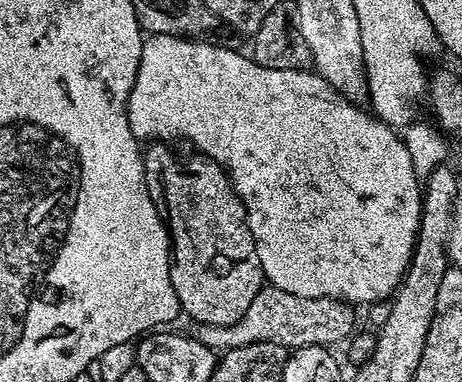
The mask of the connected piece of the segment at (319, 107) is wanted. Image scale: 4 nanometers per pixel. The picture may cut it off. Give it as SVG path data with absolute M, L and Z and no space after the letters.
M149 35L142 42L139 69L135 85L129 94L131 133L138 141L186 139L187 142L194 143L197 146L194 148L206 159L214 159L228 173L233 188L237 190L237 196L245 202L245 211L249 214L249 228L259 249L261 273L268 286L283 289L295 297L331 298L344 300L350 305L377 303L385 298L388 300L398 290L401 280L405 277L421 217L423 183L411 165L411 153L407 153L404 138L380 119L368 114L365 116L358 104L341 95L313 69L296 71L292 66L287 69L267 69L256 63L248 54L240 55L229 47L216 47L213 43L205 42L209 41L180 35Z

